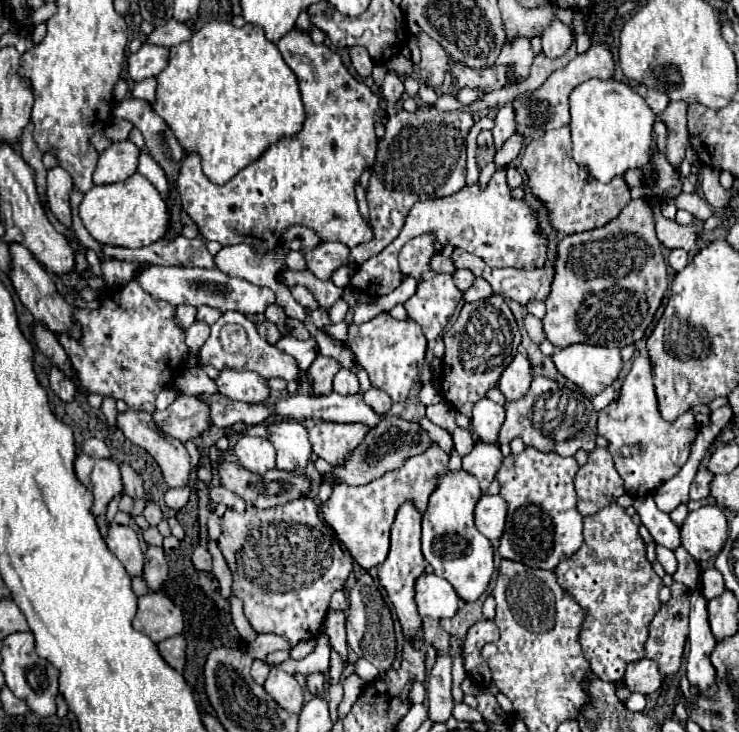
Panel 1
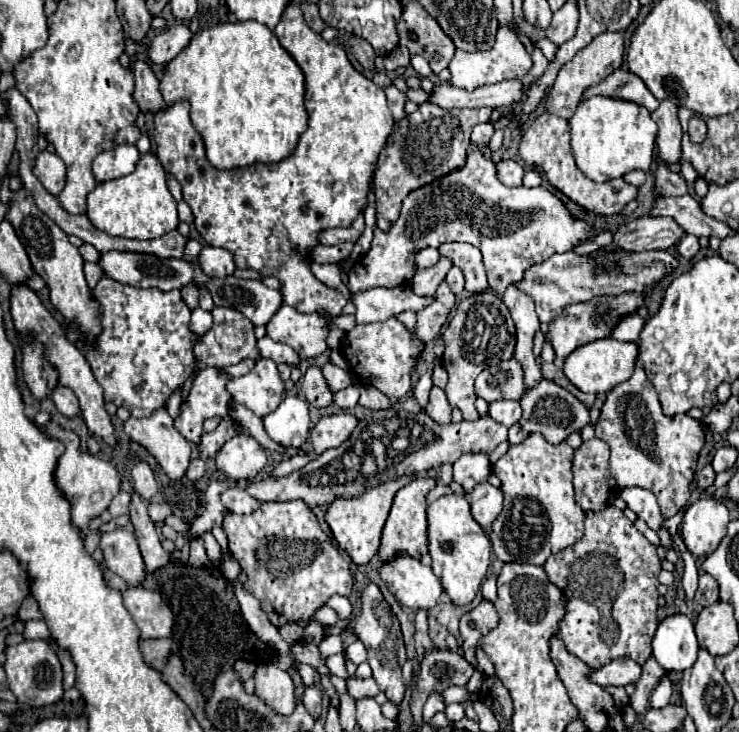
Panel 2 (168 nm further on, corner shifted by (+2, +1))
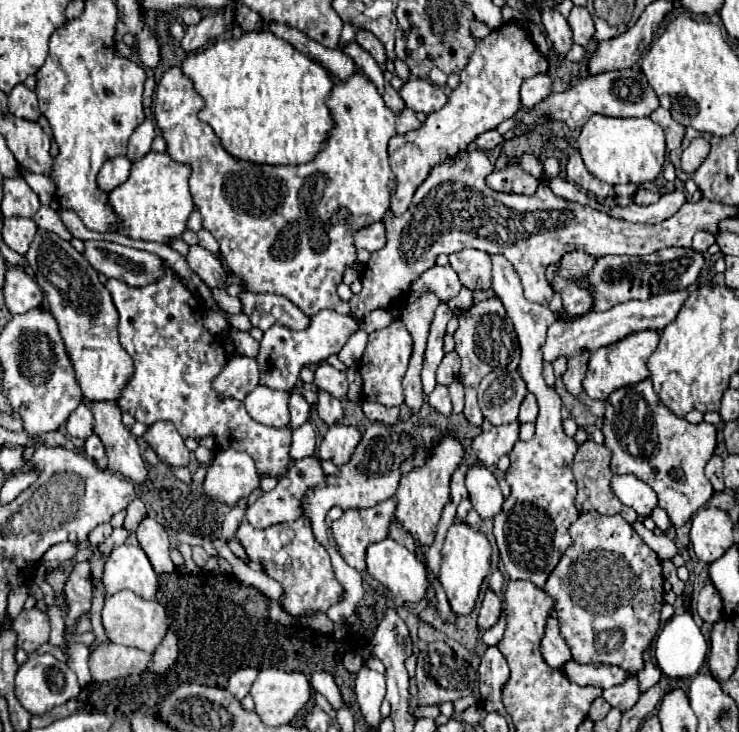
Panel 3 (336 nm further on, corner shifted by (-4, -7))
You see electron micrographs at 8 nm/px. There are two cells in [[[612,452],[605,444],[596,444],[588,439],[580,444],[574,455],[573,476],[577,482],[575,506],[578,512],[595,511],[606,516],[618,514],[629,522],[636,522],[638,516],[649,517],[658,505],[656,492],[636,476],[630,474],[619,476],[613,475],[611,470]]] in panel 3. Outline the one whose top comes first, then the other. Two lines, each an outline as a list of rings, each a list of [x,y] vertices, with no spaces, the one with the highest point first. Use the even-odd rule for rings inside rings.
[[[588,439],[584,444],[580,444],[574,455],[573,476],[577,482],[577,493],[575,497],[575,506],[578,512],[595,511],[606,516],[618,514],[629,522],[630,525],[636,522],[638,514],[635,510],[622,504],[618,496],[614,494],[611,487],[612,470],[611,470],[612,452],[605,444],[596,444],[594,440]]]
[[[613,475],[611,487],[622,504],[635,510],[638,516],[649,517],[658,505],[656,492],[636,476]]]

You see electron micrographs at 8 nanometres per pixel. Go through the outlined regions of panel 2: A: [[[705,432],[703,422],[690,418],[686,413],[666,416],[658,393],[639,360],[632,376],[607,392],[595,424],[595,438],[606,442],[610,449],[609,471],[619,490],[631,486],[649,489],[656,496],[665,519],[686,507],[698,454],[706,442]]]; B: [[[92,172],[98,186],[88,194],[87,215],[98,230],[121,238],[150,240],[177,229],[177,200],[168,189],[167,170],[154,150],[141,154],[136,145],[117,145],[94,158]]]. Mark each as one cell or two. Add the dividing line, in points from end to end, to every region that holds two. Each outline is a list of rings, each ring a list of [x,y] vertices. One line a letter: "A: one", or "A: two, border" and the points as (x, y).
A: one
B: two, border (141, 154), (130, 173), (98, 183)

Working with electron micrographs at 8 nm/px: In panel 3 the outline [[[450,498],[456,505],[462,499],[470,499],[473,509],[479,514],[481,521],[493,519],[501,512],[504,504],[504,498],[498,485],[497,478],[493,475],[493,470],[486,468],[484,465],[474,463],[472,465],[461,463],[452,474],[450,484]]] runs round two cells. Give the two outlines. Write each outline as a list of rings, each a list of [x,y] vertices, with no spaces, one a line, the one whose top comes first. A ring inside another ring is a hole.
[[[461,463],[455,472],[452,474],[450,484],[450,498],[456,505],[461,502],[462,499],[469,498],[468,490],[466,489],[465,477],[469,469],[468,464]]]
[[[474,463],[469,466],[465,483],[470,502],[481,521],[496,518],[501,512],[505,499],[493,470]]]

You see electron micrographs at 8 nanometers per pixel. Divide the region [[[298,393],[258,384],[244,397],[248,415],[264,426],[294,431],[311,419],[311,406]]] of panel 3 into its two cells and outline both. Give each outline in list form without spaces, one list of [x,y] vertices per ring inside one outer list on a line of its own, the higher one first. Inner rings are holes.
[[[258,384],[244,397],[244,405],[248,415],[259,424],[274,428],[288,428],[290,422],[289,396],[289,391]]]
[[[290,393],[289,396],[289,414],[290,422],[289,427],[290,431],[294,431],[300,426],[306,424],[308,419],[311,419],[311,406],[306,402],[305,398],[298,393]]]

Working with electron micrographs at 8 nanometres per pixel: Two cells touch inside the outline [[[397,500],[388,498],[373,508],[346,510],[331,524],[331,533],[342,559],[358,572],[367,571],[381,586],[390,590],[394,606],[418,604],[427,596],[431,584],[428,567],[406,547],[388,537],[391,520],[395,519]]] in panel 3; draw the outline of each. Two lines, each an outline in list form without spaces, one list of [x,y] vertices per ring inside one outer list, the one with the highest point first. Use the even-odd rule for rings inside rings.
[[[395,497],[388,498],[380,504],[376,504],[373,508],[365,510],[346,510],[338,520],[331,524],[331,533],[337,544],[337,550],[341,554],[342,559],[358,572],[366,571],[365,553],[369,545],[376,544],[388,537],[388,529],[391,520],[395,519],[395,511],[397,500]]]
[[[387,537],[376,544],[369,545],[365,553],[366,571],[372,578],[377,580],[381,586],[390,590],[394,606],[406,604],[418,604],[427,596],[431,584],[428,567],[424,562],[409,552],[406,547]]]

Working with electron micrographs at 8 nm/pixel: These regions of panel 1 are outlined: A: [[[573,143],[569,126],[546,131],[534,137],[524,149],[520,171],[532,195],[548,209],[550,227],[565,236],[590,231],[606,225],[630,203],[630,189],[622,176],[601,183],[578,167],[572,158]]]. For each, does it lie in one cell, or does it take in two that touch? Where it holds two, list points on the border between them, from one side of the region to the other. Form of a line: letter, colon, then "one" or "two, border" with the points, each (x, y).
A: one

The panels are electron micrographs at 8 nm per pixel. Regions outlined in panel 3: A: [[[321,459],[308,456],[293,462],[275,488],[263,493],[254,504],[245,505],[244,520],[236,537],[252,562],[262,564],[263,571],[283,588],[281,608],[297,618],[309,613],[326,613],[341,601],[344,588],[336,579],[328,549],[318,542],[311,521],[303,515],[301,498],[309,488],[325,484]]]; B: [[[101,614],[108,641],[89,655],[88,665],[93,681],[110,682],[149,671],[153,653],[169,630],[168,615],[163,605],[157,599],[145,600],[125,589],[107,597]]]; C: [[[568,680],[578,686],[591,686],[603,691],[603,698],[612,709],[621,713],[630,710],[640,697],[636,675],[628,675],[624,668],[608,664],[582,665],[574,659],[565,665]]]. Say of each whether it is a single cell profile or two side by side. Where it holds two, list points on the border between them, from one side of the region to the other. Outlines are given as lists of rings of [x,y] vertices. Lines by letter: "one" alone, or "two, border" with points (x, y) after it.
A: two, border (303, 515), (300, 515), (291, 522), (274, 523), (263, 528), (255, 527), (244, 519)
B: two, border (108, 641), (138, 647), (152, 653)
C: two, border (629, 675), (622, 683), (612, 685), (603, 691)

